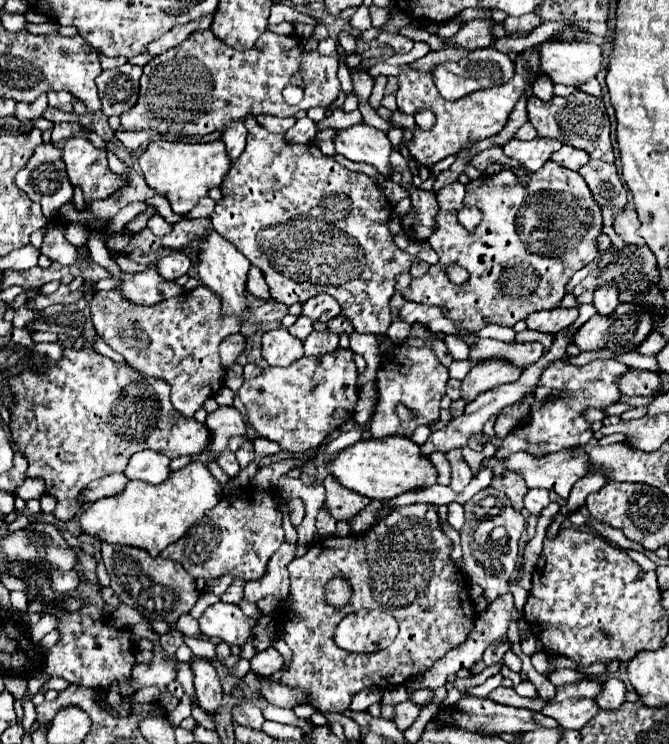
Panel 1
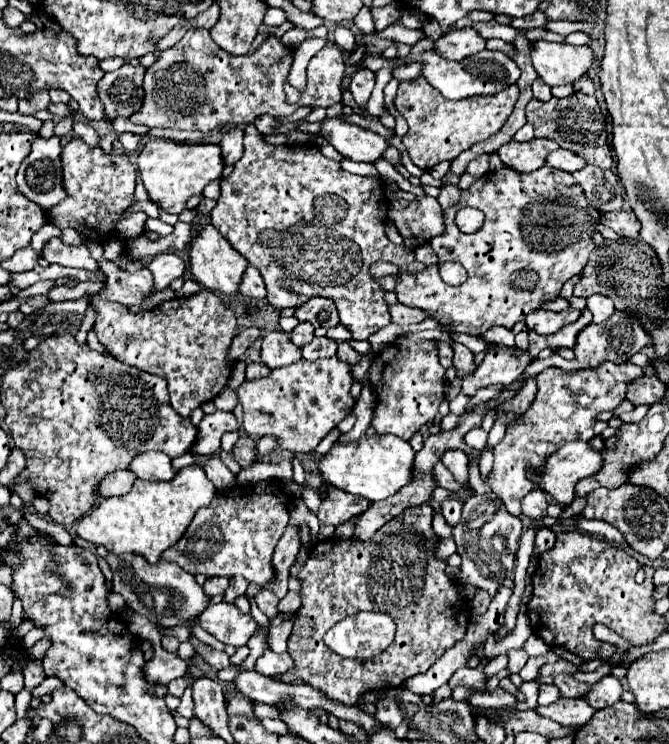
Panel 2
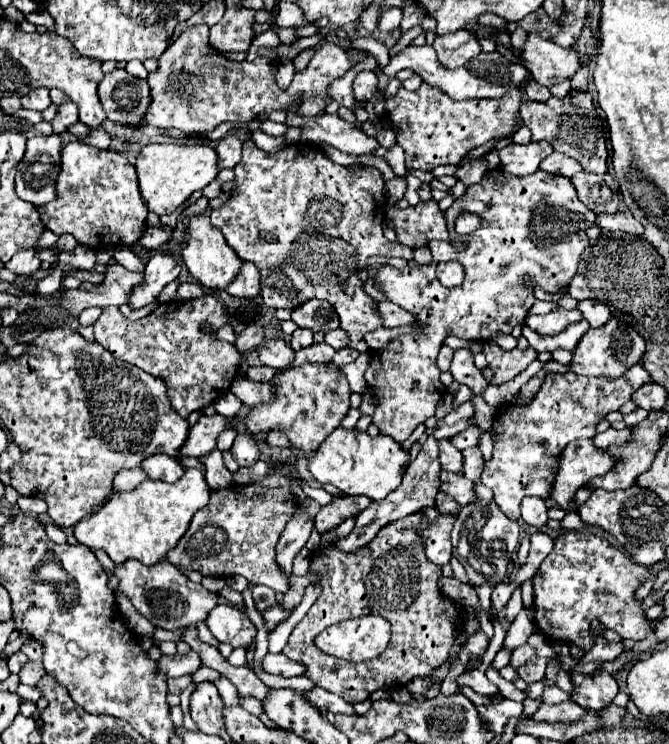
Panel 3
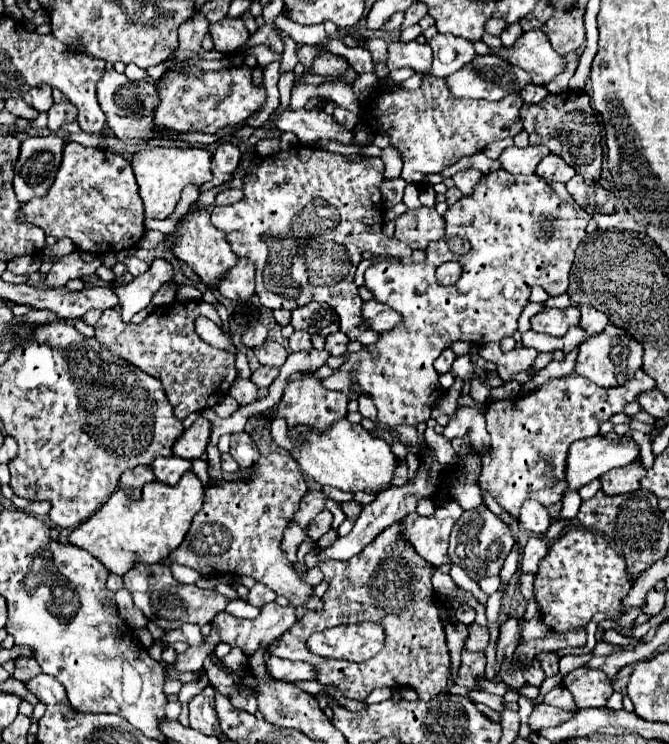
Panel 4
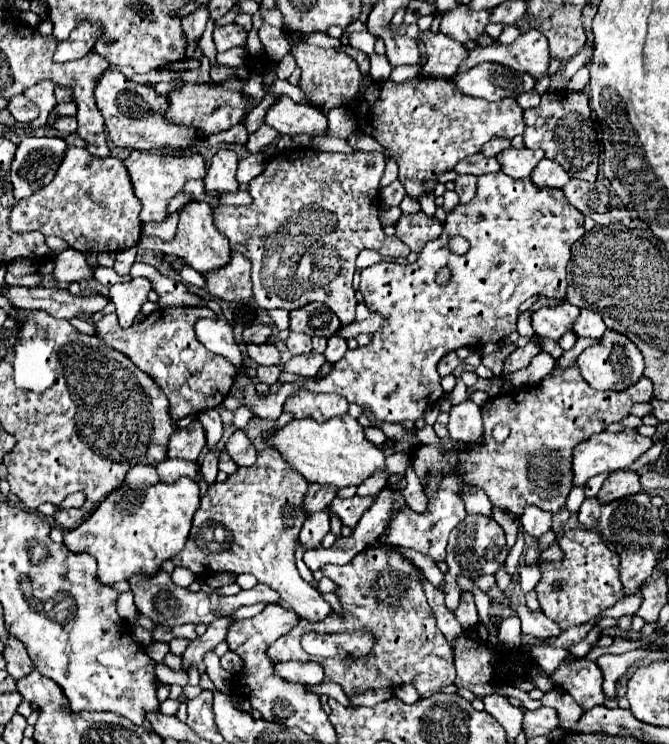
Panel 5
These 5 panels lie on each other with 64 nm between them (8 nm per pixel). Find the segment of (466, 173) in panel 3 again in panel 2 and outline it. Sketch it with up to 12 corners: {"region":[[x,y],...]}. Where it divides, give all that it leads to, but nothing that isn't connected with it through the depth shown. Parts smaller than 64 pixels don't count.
{"region":[[482,154],[474,158],[466,172],[476,178],[488,172],[488,162],[492,154]]}

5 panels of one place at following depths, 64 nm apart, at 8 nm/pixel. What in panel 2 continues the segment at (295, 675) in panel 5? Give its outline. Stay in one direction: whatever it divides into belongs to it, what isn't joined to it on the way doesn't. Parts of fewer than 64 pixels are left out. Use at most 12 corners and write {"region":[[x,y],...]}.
{"region":[[270,648],[256,660],[256,672],[280,676],[294,668],[290,654]]}

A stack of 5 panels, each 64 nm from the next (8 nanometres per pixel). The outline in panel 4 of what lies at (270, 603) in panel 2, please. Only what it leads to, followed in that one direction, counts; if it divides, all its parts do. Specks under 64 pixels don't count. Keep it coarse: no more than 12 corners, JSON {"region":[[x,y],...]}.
{"region":[[264,584],[250,588],[248,602],[258,608],[274,602],[276,592]]}

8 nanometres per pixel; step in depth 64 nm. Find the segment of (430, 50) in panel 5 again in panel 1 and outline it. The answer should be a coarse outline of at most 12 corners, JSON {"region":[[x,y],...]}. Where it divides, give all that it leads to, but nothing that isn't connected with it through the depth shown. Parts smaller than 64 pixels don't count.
{"region":[[492,18],[462,24],[450,42],[476,50],[492,44]]}

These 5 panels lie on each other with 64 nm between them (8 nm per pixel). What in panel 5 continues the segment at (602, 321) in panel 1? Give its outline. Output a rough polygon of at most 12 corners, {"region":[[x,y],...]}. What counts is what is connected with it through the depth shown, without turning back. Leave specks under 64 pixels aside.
{"region":[[606,330],[576,360],[598,390],[630,388],[644,370],[628,336]]}

